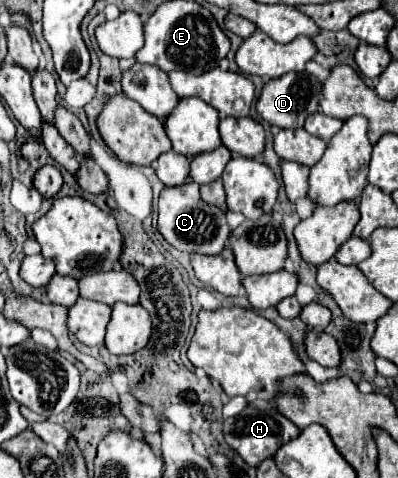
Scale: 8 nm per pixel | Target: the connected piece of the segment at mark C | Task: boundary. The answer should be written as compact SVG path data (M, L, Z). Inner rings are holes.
M186 182L182 186L164 188L158 200L158 232L166 238L166 242L184 252L198 254L220 254L230 236L230 228L226 224L226 212L216 206L202 202L198 194L198 184Z

